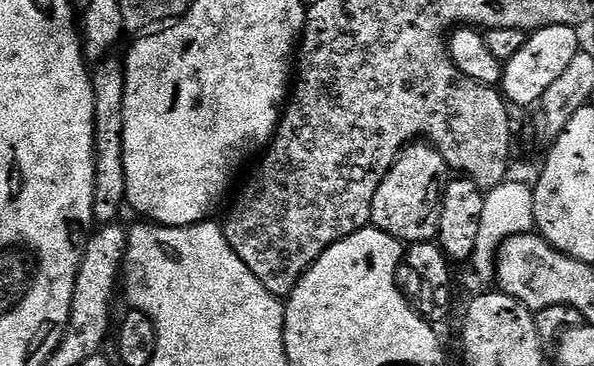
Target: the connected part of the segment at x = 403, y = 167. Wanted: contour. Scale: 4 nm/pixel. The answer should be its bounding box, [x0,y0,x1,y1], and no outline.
[371,143,447,243]

